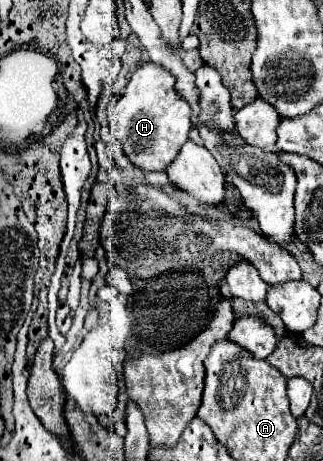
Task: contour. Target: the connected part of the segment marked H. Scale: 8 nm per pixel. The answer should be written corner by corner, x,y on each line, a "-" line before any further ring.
153,61
139,63
123,95
109,109
109,131
121,141
129,161
141,171
165,171
189,139
189,129
191,107
175,89
175,75

